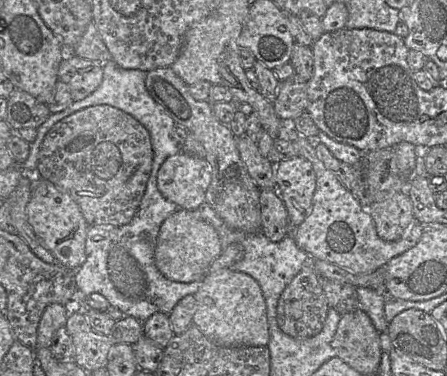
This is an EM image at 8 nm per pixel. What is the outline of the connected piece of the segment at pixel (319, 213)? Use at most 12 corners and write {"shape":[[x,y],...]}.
{"shape":[[287,140],[316,174],[311,212],[292,236],[313,259],[355,274],[416,245],[413,221],[381,239],[362,206],[318,157]]}

